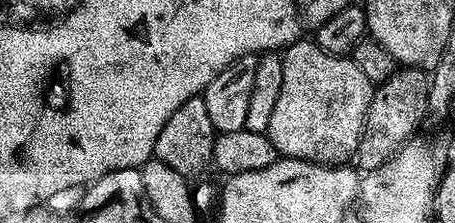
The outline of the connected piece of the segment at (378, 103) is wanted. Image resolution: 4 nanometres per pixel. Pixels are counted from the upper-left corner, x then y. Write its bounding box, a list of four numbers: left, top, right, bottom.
[356,67,428,171]

